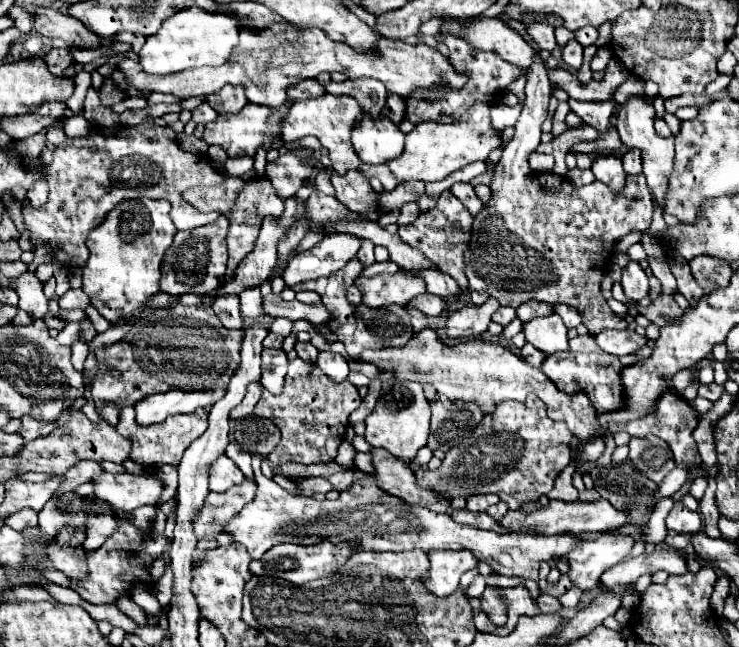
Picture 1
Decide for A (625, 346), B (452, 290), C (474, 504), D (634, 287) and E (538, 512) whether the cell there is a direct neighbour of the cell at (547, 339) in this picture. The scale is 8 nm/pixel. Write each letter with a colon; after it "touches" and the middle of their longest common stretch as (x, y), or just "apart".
A: apart
B: apart
C: apart
D: apart
E: apart

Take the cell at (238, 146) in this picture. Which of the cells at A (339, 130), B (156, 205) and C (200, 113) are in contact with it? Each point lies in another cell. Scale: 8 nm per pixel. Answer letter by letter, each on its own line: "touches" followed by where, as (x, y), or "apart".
A: touches (282, 120)
B: apart
C: touches (211, 120)

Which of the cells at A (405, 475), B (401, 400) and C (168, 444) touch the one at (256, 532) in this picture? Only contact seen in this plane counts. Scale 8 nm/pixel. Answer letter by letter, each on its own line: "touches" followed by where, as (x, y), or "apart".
A: touches (404, 500)
B: apart
C: apart

